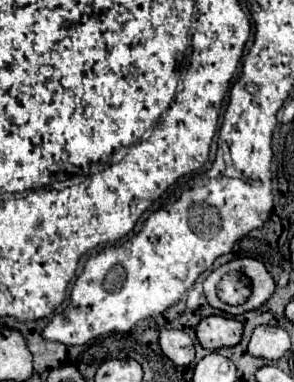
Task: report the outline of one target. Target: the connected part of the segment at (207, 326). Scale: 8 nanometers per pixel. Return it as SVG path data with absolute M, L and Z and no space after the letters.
M222 316L202 318L198 328L196 328L198 342L208 350L218 350L224 346L236 346L242 340L242 332L244 332L242 322L222 318Z

